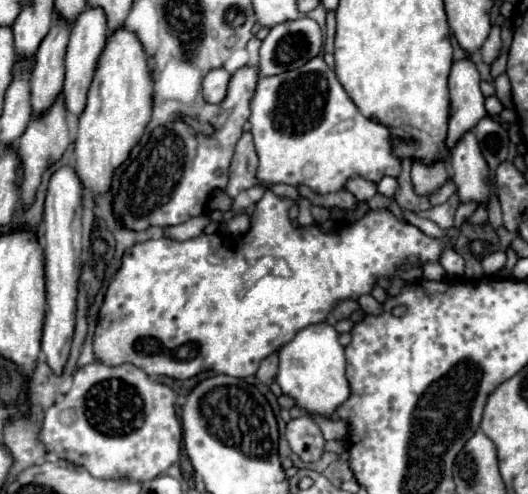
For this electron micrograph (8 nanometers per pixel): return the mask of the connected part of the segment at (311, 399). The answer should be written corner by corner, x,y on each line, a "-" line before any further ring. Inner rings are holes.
328,322
302,328
292,342
280,348
278,358
280,364
276,382
280,384
282,392
292,396
296,404
306,412
328,416
350,396
350,386
344,376
344,348
338,342
338,332

